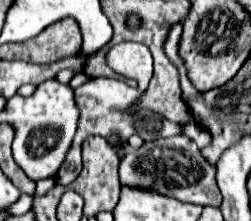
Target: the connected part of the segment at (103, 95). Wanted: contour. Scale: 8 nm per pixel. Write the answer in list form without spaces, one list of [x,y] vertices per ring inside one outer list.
[[[92,78],[86,84],[82,84],[80,88],[76,88],[76,104],[80,108],[80,122],[78,122],[78,132],[76,132],[72,148],[68,152],[66,164],[60,168],[60,172],[56,176],[58,184],[70,184],[80,174],[80,170],[82,170],[80,152],[82,152],[82,144],[88,136],[104,136],[104,138],[118,136],[118,140],[122,142],[122,146],[118,148],[118,154],[122,156],[124,146],[128,144],[128,138],[132,134],[140,134],[144,140],[156,140],[156,138],[166,138],[166,136],[180,136],[184,132],[182,126],[172,124],[170,120],[162,118],[160,114],[156,114],[152,110],[130,112],[130,108],[140,100],[142,92],[144,92],[144,88],[130,88],[126,82],[114,80],[114,78]]]

